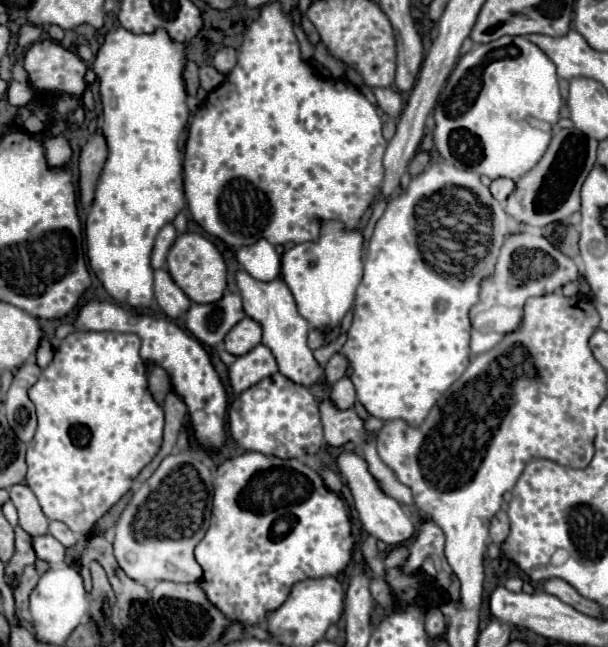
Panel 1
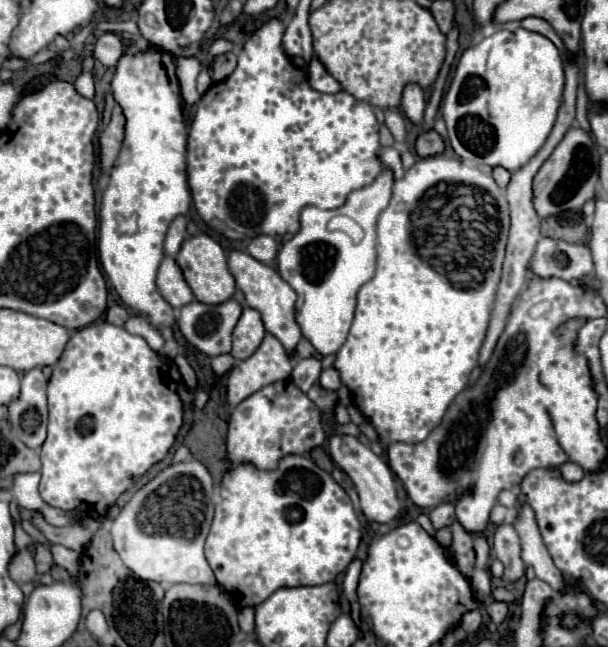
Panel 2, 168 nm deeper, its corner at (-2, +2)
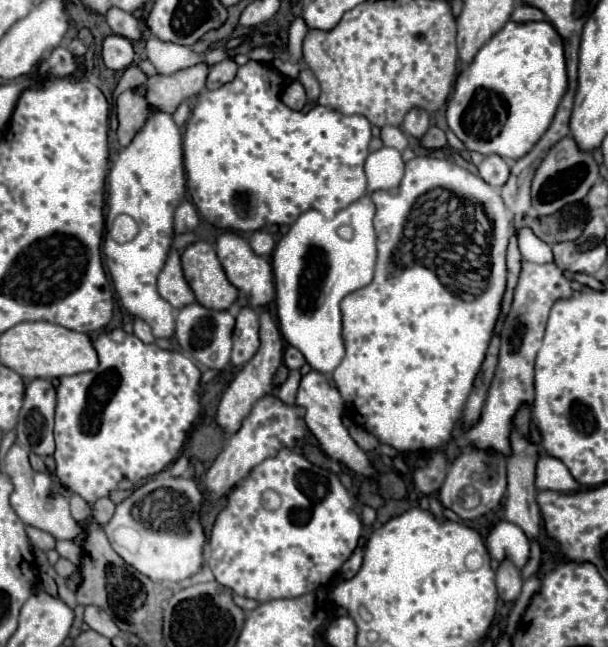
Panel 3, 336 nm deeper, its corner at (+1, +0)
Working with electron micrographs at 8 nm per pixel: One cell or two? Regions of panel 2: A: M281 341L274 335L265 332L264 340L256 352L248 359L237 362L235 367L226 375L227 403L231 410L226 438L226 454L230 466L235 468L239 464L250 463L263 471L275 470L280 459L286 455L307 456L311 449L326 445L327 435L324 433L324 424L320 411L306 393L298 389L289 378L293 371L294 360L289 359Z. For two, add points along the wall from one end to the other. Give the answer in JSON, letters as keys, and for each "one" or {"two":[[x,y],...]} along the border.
{"A":{"two":[[289,378],[266,384],[244,398],[232,409]]}}

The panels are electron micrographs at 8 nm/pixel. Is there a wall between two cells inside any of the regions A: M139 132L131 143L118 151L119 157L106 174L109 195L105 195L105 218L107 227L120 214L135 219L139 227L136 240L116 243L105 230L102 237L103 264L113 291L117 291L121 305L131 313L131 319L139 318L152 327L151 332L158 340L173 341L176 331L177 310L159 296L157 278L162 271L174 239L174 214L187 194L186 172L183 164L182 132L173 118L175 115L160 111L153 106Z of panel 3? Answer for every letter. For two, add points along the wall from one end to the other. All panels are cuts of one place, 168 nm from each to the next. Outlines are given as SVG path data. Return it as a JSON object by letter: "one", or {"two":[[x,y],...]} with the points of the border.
{"A":"one"}

